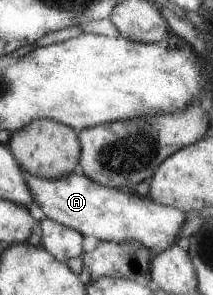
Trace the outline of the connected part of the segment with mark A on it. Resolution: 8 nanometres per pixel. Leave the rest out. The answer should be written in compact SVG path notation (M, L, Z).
M25 171L23 174L26 175L31 194L35 194L39 216L51 219L67 228L71 227L81 236L98 238L99 241L116 243L137 241L149 250L158 246L161 252L175 244L184 222L194 215L156 203L149 196L142 197L137 192L103 186L78 171L69 174L67 178L59 179L35 178Z

